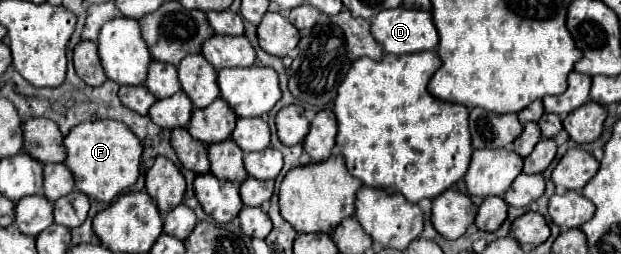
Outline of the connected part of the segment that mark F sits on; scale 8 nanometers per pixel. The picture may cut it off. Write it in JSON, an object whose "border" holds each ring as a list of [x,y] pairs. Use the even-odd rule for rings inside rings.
{"border":[[[98,119],[80,123],[68,133],[68,137],[64,139],[64,147],[68,155],[66,165],[74,173],[76,189],[80,189],[96,201],[114,201],[124,189],[132,187],[140,175],[140,139],[118,121]]]}

